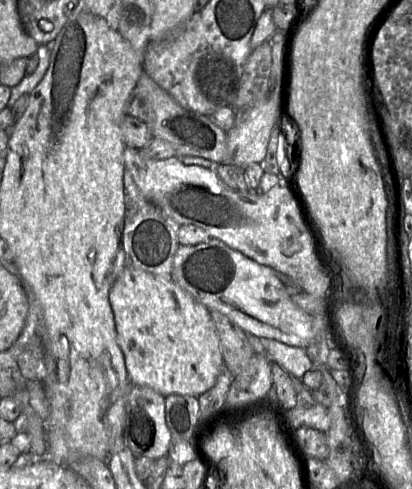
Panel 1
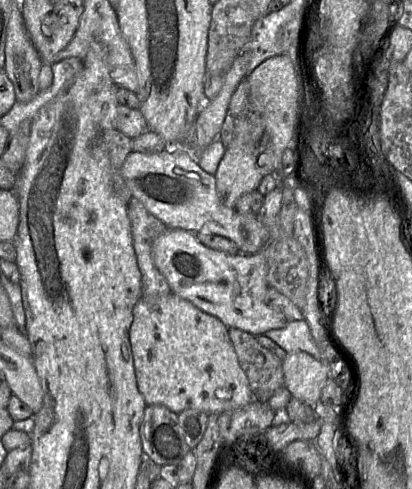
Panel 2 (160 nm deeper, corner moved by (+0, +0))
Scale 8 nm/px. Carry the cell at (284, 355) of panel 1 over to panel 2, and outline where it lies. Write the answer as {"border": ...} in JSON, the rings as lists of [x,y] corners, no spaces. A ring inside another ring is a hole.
{"border":[[[302,319],[290,321],[280,329],[272,329],[264,334],[287,353],[303,351],[315,359],[325,361],[324,350],[314,341],[307,322]]]}

